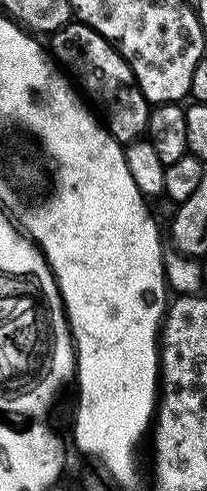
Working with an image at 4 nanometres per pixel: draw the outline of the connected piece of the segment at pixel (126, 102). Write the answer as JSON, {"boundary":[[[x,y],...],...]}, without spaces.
{"boundary":[[[77,21],[64,24],[49,39],[48,51],[53,62],[73,80],[77,90],[89,100],[108,134],[121,145],[141,140],[146,134],[152,104],[144,97],[128,61],[120,57],[118,50],[104,37],[100,37],[96,29]]]}

